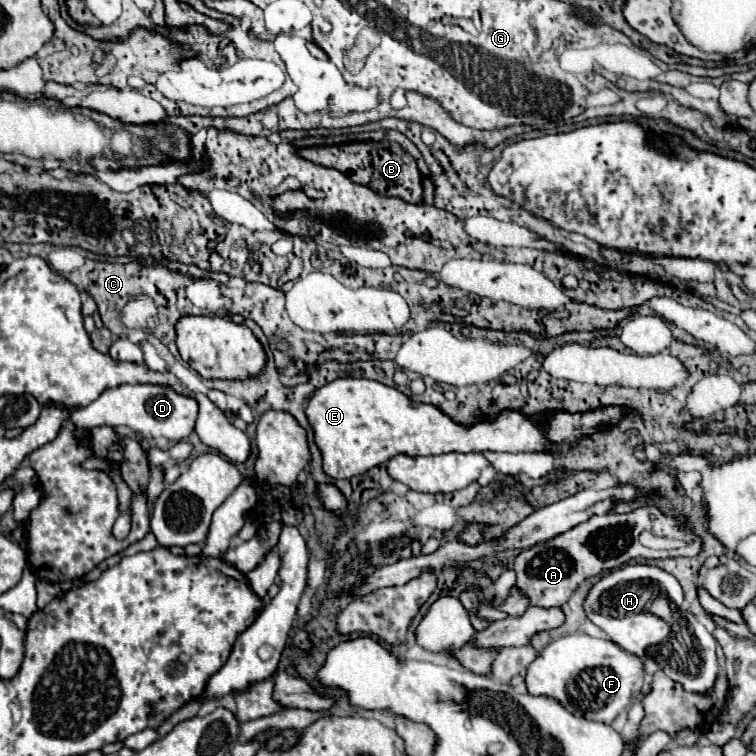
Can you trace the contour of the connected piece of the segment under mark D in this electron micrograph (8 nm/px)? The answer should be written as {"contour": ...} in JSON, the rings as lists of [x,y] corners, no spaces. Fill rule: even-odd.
{"contour":[[[124,384],[120,388],[112,388],[104,392],[98,400],[88,404],[86,408],[70,410],[70,422],[78,430],[92,430],[94,426],[130,426],[134,432],[144,438],[168,438],[174,442],[184,440],[196,424],[198,402],[190,396],[178,394],[170,386],[160,384]]]}

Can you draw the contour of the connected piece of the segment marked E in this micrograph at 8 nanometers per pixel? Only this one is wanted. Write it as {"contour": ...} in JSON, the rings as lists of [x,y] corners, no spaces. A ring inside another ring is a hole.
{"contour":[[[338,378],[324,388],[320,388],[312,400],[308,402],[306,416],[314,428],[316,444],[322,450],[324,458],[324,472],[332,476],[334,480],[338,478],[352,478],[358,474],[368,472],[368,468],[374,468],[376,464],[382,464],[390,460],[396,454],[408,454],[408,456],[428,456],[428,454],[446,454],[446,452],[542,452],[550,448],[550,444],[576,444],[580,438],[592,436],[596,432],[604,432],[614,428],[624,416],[630,414],[630,408],[626,406],[600,406],[588,412],[548,412],[546,422],[536,422],[534,418],[518,412],[518,410],[502,410],[500,416],[490,418],[490,420],[480,420],[474,422],[472,426],[464,426],[454,422],[448,414],[444,414],[440,408],[432,404],[422,404],[422,402],[412,402],[408,396],[404,396],[396,388],[388,388],[380,382],[366,380],[366,378]]]}

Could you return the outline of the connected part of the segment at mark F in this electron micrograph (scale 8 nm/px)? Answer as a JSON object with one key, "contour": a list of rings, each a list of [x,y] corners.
{"contour":[[[572,634],[550,642],[526,668],[524,680],[528,694],[554,698],[574,716],[610,724],[634,700],[640,700],[644,666],[640,658],[624,652],[610,640],[592,638],[588,634]]]}

